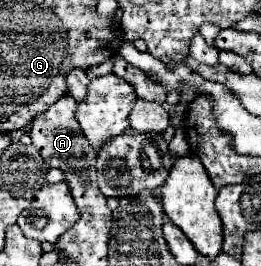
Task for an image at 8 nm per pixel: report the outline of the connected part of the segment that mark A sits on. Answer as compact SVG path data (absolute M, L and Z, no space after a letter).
M63 95L63 97L59 97L59 101L49 105L47 113L33 117L29 123L29 137L49 167L95 169L93 153L87 155L87 149L93 149L93 147L83 137L83 131L79 129L79 123L75 121L75 105L77 105L77 101L71 95Z

